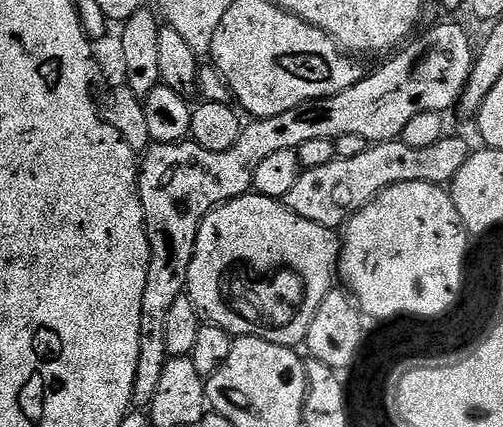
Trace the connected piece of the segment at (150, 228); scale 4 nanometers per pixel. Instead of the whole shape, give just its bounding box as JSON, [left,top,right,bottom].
[133,23,476,408]

